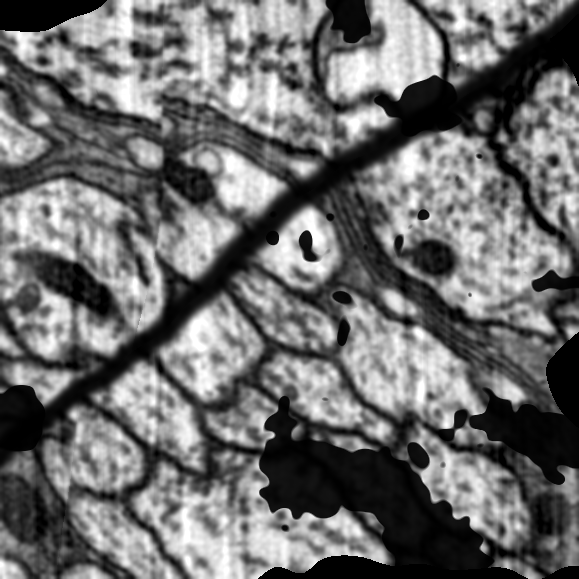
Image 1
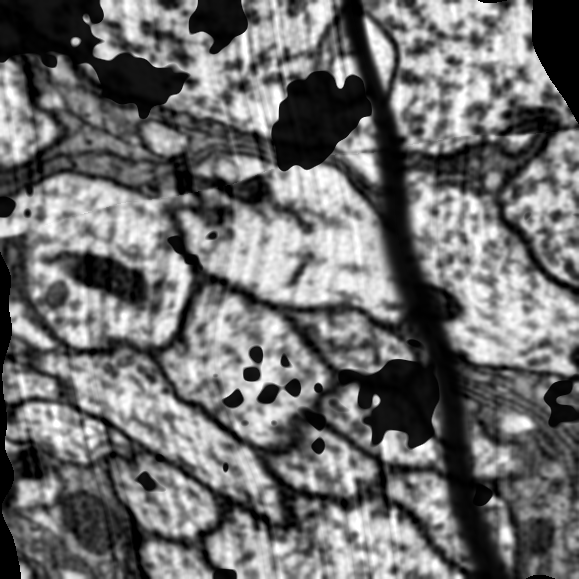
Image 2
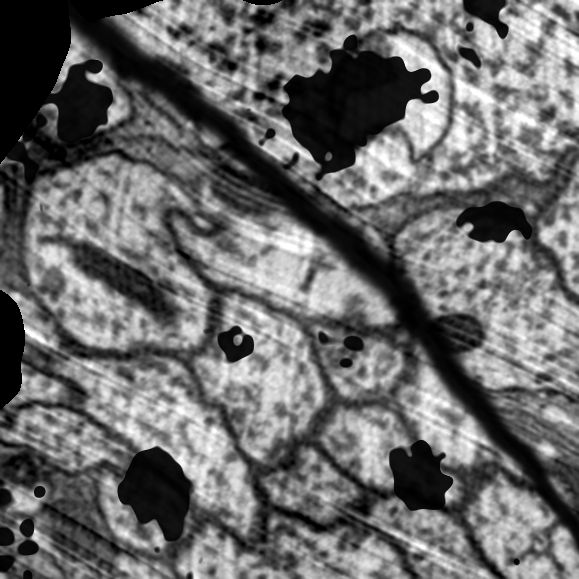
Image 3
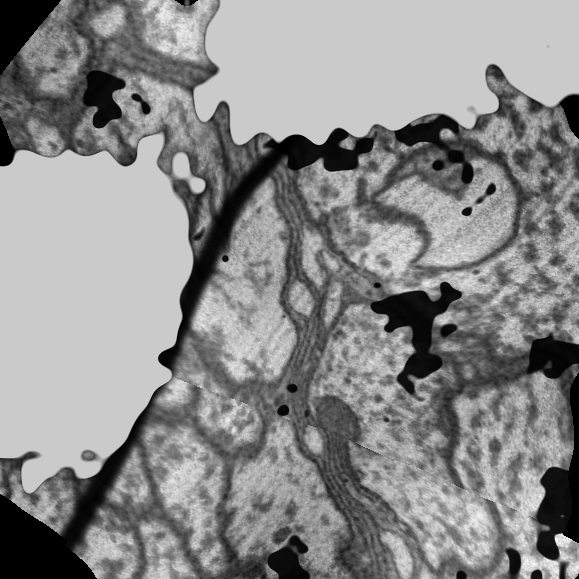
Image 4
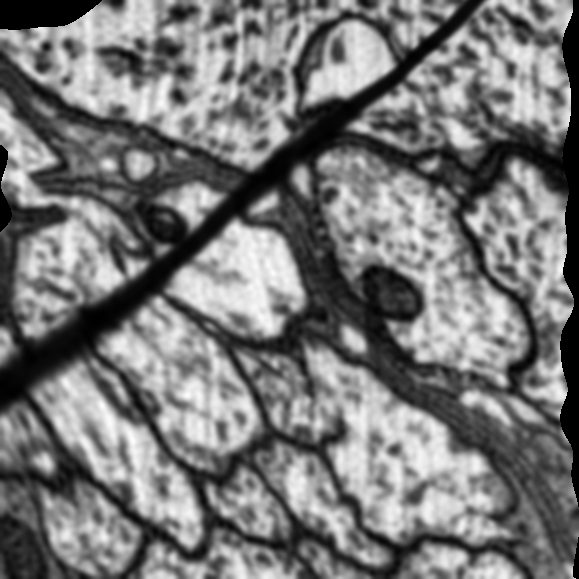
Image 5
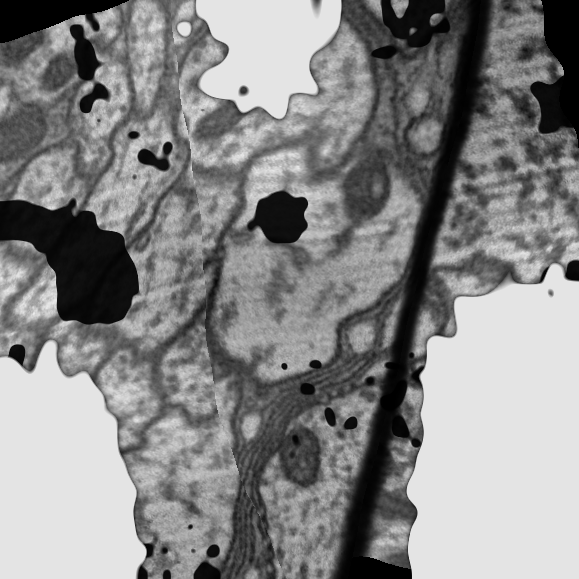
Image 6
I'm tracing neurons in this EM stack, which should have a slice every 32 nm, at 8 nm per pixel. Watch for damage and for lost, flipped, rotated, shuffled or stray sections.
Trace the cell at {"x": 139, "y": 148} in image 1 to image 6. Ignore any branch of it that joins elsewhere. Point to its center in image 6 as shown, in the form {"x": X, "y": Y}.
{"x": 424, "y": 136}

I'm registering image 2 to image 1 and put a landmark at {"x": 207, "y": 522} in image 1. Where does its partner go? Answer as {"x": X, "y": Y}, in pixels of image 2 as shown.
{"x": 285, "y": 571}

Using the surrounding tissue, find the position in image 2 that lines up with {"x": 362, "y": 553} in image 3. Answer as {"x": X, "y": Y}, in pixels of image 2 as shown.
{"x": 389, "y": 529}

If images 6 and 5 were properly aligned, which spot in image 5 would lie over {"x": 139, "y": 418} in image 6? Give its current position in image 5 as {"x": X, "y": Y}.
{"x": 328, "y": 486}

